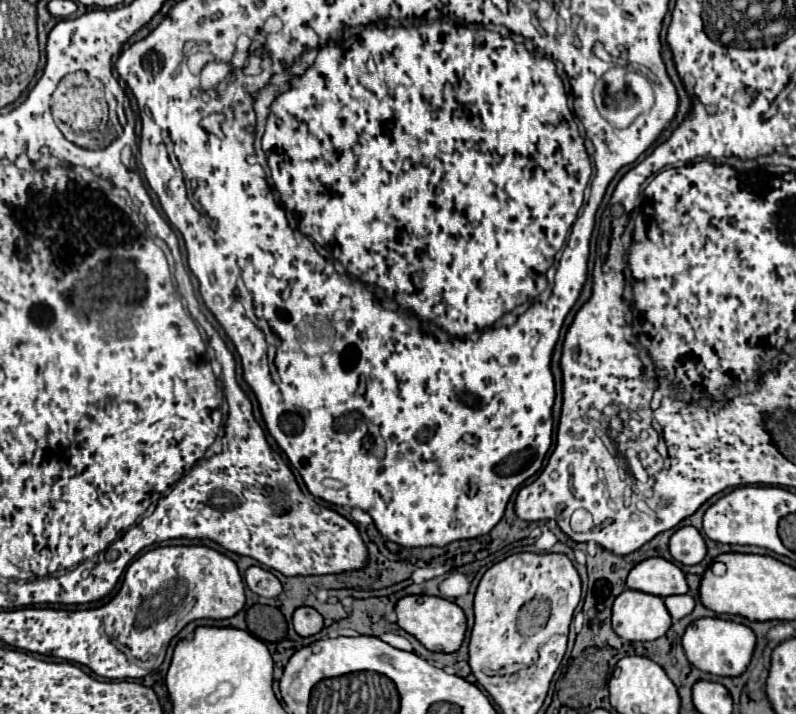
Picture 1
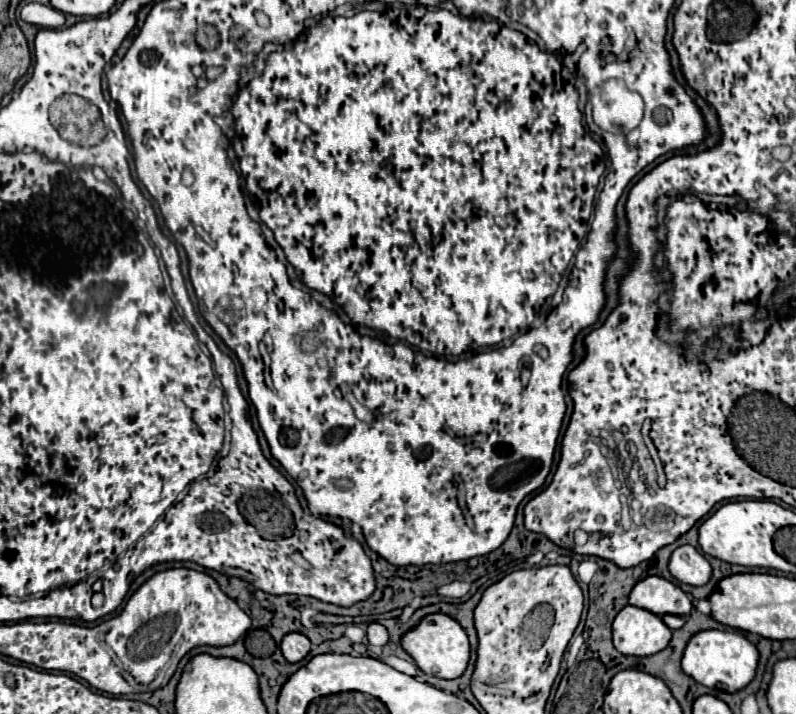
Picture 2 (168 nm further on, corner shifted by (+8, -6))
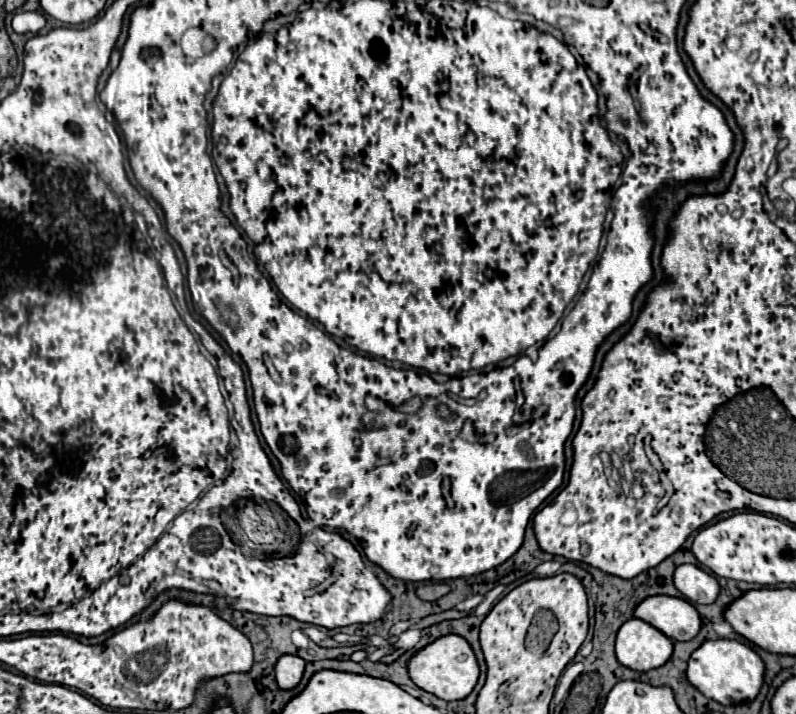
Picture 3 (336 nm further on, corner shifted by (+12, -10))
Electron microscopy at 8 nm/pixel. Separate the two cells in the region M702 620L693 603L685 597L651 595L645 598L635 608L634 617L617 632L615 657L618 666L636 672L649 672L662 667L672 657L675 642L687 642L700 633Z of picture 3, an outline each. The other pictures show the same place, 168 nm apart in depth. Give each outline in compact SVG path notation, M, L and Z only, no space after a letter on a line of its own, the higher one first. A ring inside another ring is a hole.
M651 595L635 608L634 617L654 626L673 642L694 639L703 626L700 613L685 597Z
M632 617L617 632L616 661L620 667L636 672L649 672L670 660L674 644L654 626Z

